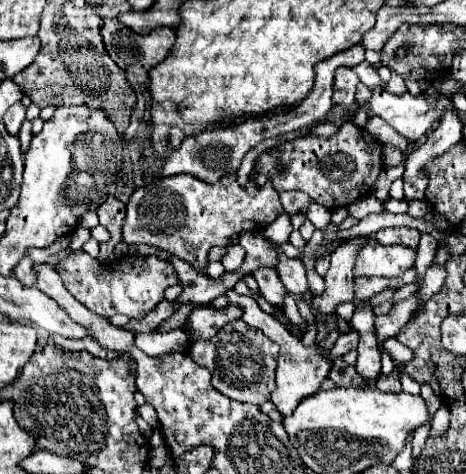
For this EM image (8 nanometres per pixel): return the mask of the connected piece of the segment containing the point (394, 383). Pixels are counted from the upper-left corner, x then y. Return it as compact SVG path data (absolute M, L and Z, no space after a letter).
M392 373L390 377L380 375L380 379L376 381L376 387L384 392L399 393L402 391L402 385L400 385L400 379L398 379L396 373Z

